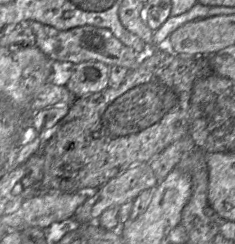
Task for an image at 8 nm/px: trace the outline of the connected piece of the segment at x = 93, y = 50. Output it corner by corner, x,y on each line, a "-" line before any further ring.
34,20
23,21
18,25
28,26
32,30
36,39
35,45
53,62
100,61
108,66
123,66
131,70
140,61
141,55
124,45
106,28
83,25
68,30
58,30

